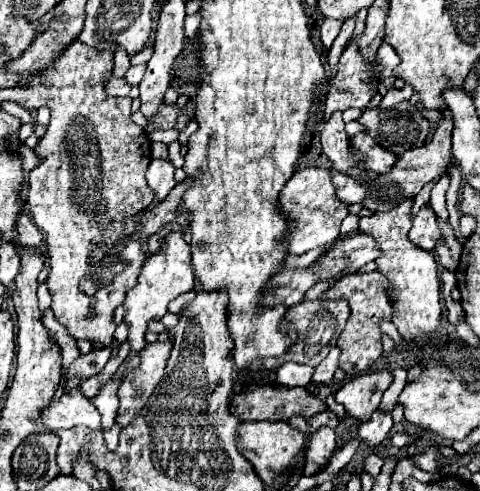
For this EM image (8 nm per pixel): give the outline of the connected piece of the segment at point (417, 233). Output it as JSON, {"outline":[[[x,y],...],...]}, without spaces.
{"outline":[[[422,207],[420,213],[414,217],[410,239],[430,239],[430,251],[434,251],[434,245],[438,239],[442,239],[442,233],[436,225],[436,215],[432,209]]]}

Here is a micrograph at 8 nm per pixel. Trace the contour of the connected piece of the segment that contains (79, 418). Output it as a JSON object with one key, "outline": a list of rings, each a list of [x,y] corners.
{"outline":[[[80,387],[68,389],[58,403],[50,403],[44,413],[44,423],[48,429],[70,429],[74,425],[88,427],[90,431],[100,431],[100,413],[92,405]]]}

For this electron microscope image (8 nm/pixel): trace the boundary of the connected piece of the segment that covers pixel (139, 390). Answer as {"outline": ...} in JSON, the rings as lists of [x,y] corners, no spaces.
{"outline":[[[170,341],[148,343],[140,351],[140,365],[136,369],[132,369],[132,373],[128,373],[128,377],[124,377],[124,381],[118,389],[118,399],[120,399],[118,423],[120,423],[120,427],[126,427],[138,415],[138,411],[144,407],[144,403],[148,401],[148,397],[152,395],[156,385],[162,381],[170,351],[172,351]]]}

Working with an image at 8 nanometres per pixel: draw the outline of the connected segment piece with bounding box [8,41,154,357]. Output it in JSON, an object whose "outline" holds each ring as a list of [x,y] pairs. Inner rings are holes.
{"outline":[[[74,41],[68,49],[64,49],[64,53],[60,55],[52,71],[44,73],[38,79],[32,79],[30,81],[32,85],[28,85],[28,89],[8,91],[8,99],[16,101],[26,109],[48,107],[52,113],[46,135],[34,147],[34,153],[40,159],[40,163],[30,171],[28,205],[30,205],[32,219],[38,225],[38,229],[44,233],[44,241],[46,241],[46,253],[50,263],[46,285],[52,295],[54,317],[62,327],[68,329],[68,333],[76,341],[88,339],[88,341],[102,343],[104,347],[112,347],[112,357],[116,357],[120,343],[114,339],[114,331],[116,331],[114,309],[124,301],[126,291],[132,289],[132,285],[136,285],[136,277],[140,275],[142,263],[146,259],[142,241],[132,235],[124,237],[124,227],[128,217],[138,215],[152,203],[154,193],[146,183],[146,169],[150,163],[150,141],[146,131],[136,123],[132,123],[130,119],[132,99],[112,97],[106,93],[106,85],[104,85],[106,77],[110,77],[114,71],[112,51],[114,49],[100,51],[80,41]],[[108,245],[120,245],[120,261],[124,261],[124,273],[116,273],[116,281],[112,281],[112,285],[100,285],[94,297],[88,297],[80,289],[84,277],[88,275],[92,277],[96,269],[104,269],[104,265],[112,265],[112,261],[92,263],[90,251],[108,249]]]}

